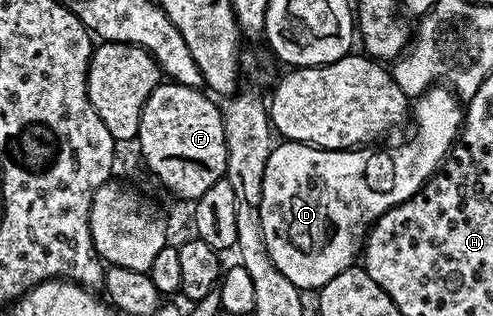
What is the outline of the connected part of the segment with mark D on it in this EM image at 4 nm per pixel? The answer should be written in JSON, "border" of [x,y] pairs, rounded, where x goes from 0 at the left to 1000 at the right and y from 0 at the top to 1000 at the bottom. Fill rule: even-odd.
{"border":[[[882,266],[856,297],[854,307],[838,326],[836,386],[840,373],[840,427],[826,449],[815,449],[807,475],[791,462],[785,475],[759,475],[767,468],[720,468],[716,475],[653,475],[647,462],[631,462],[617,449],[566,446],[550,475],[544,494],[544,532],[535,532],[535,582],[531,585],[531,630],[527,633],[527,696],[531,699],[531,731],[535,734],[535,772],[544,785],[544,810],[552,810],[552,835],[592,886],[606,918],[615,924],[643,924],[651,918],[665,886],[673,886],[694,854],[708,854],[720,839],[718,813],[728,813],[742,763],[742,744],[751,737],[753,715],[767,699],[779,671],[787,671],[799,652],[809,652],[819,633],[828,633],[852,592],[866,576],[878,551],[888,547],[899,513],[905,509],[905,491],[913,484],[913,465],[929,443],[931,421],[941,383],[941,335],[931,307],[913,278],[897,266]]]}

